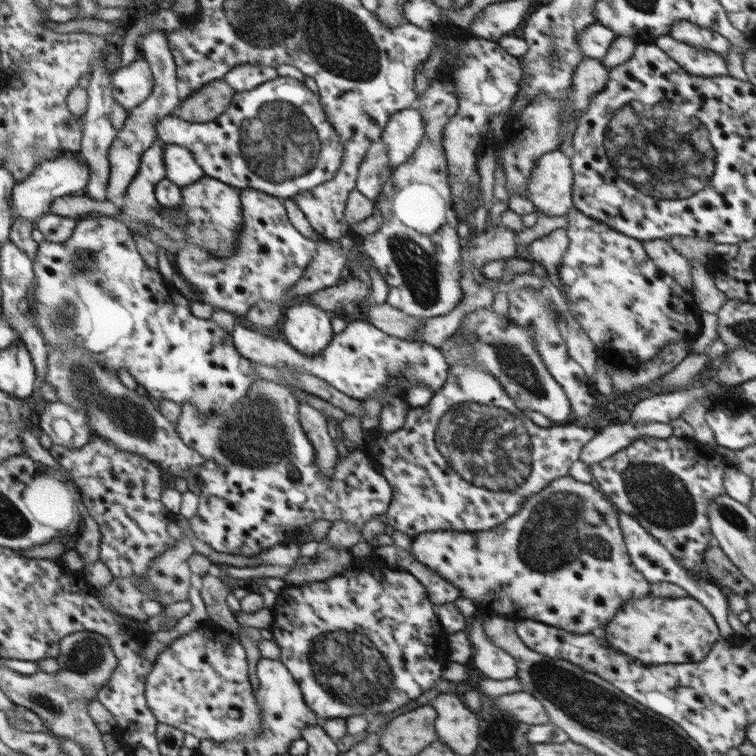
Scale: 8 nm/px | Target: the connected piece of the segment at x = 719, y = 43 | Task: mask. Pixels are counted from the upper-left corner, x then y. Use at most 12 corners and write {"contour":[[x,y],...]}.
{"contour":[[687,20],[674,21],[669,35],[722,56],[735,46],[722,34]]}

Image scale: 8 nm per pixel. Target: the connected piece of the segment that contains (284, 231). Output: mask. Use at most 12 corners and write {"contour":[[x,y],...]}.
{"contour":[[241,189],[232,255],[194,239],[172,257],[196,294],[196,318],[241,318],[279,302],[317,241],[283,200]]}

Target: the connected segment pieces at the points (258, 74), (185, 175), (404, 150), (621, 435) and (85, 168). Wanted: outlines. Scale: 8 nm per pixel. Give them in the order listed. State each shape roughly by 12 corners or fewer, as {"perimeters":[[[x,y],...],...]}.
{"perimeters":[[[242,63],[222,79],[236,92],[252,90],[278,76],[271,66]],[[163,146],[164,170],[170,182],[183,187],[204,175],[190,150]],[[417,108],[392,114],[381,134],[392,171],[419,148]],[[670,424],[608,426],[596,430],[579,459],[590,466],[644,436],[665,439]],[[51,158],[16,182],[12,220],[36,221],[58,196],[83,193],[85,159]]]}

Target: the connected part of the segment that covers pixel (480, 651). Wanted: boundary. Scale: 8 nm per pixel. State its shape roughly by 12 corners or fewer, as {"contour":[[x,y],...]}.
{"contour":[[482,616],[468,630],[471,666],[492,680],[516,677],[515,658],[486,637]]}

